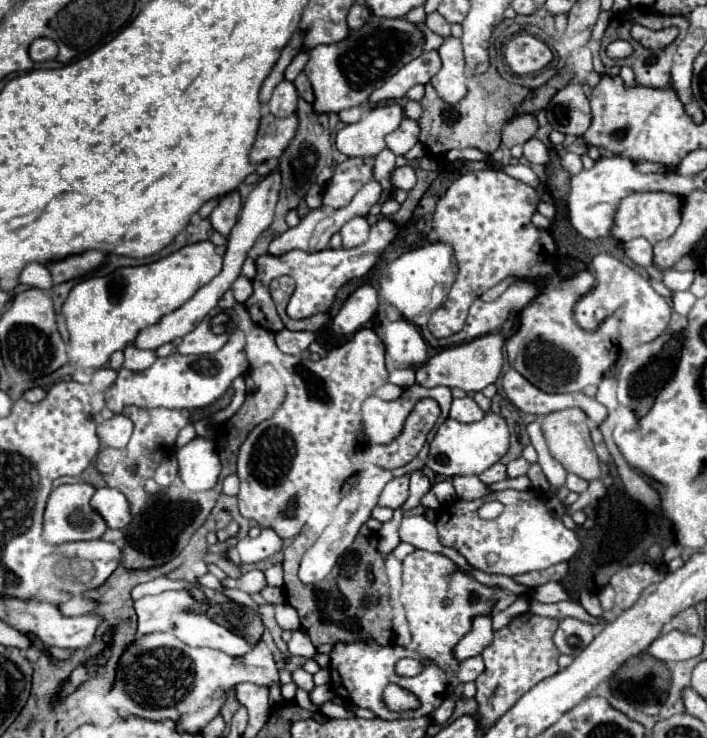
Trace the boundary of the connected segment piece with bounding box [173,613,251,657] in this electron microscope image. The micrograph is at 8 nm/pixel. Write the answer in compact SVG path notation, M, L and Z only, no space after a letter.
M179 613L173 623L173 633L191 647L209 647L231 657L243 657L251 649L251 645L241 635L235 635L225 627L213 623L207 615Z

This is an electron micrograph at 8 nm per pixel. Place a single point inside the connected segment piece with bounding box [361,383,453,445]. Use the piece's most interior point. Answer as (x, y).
(382, 420)

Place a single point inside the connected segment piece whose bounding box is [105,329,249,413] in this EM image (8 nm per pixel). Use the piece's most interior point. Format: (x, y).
(177, 382)

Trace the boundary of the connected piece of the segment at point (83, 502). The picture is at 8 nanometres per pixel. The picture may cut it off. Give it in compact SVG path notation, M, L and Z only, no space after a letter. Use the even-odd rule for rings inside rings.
M75 483L75 485L61 485L51 491L47 507L45 507L45 523L43 523L43 537L51 545L61 545L69 541L87 541L87 539L101 539L107 525L101 521L101 515L89 505L95 487L91 483Z

